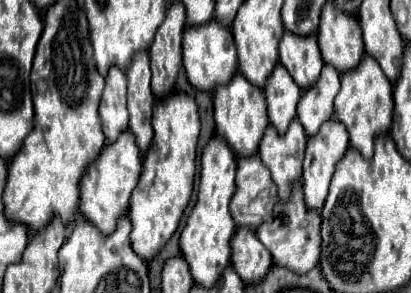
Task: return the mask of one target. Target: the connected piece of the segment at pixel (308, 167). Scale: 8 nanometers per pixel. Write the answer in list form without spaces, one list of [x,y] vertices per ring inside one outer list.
[[[329,120],[315,138],[307,140],[303,162],[303,192],[309,210],[323,208],[335,166],[347,148],[349,136],[339,120]]]

